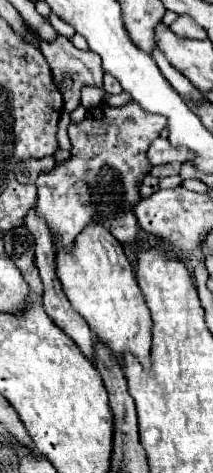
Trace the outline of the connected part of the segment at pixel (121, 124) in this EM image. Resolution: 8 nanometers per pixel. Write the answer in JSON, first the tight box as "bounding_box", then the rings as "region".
{"bounding_box":[36,101,166,247],"region":[[[136,101],[124,107],[96,105],[88,109],[86,119],[70,123],[70,159],[56,163],[52,171],[44,171],[36,179],[38,203],[36,211],[46,219],[50,233],[60,237],[68,247],[74,237],[90,223],[100,221],[120,241],[134,247],[138,241],[138,221],[132,213],[132,205],[138,201],[138,183],[150,173],[146,149],[160,137],[166,127],[166,117],[146,113]]]}

